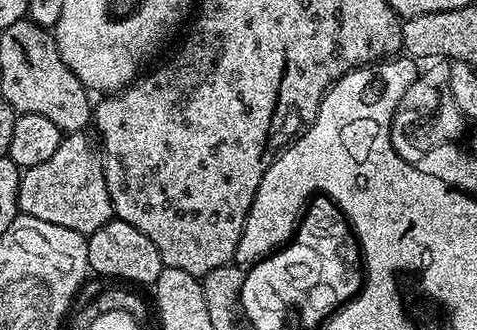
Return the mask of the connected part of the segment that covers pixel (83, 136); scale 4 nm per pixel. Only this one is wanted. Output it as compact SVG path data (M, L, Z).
M88 130L68 132L49 160L21 171L18 212L39 217L39 221L51 221L51 225L59 225L63 229L75 229L75 233L86 237L95 234L114 218L103 169L104 156L96 134Z

